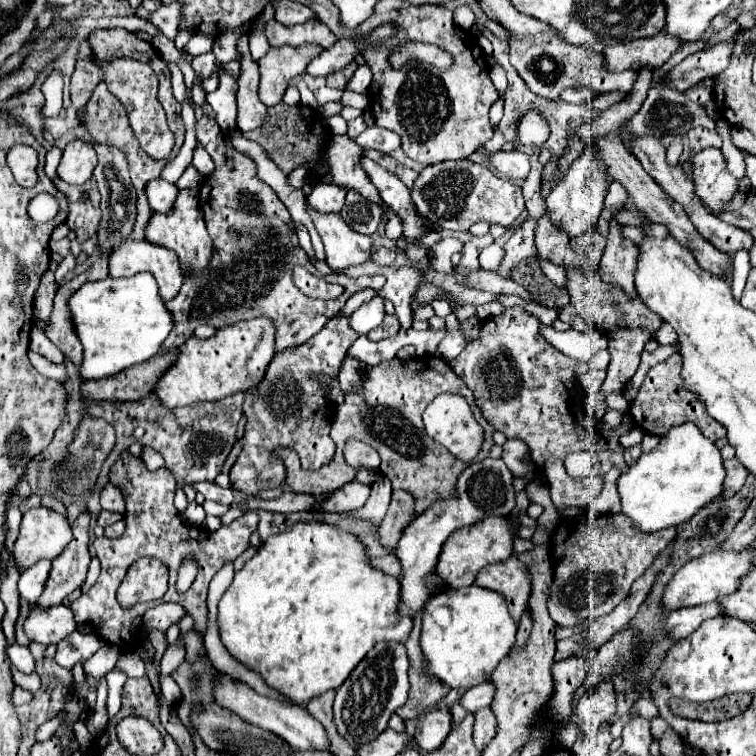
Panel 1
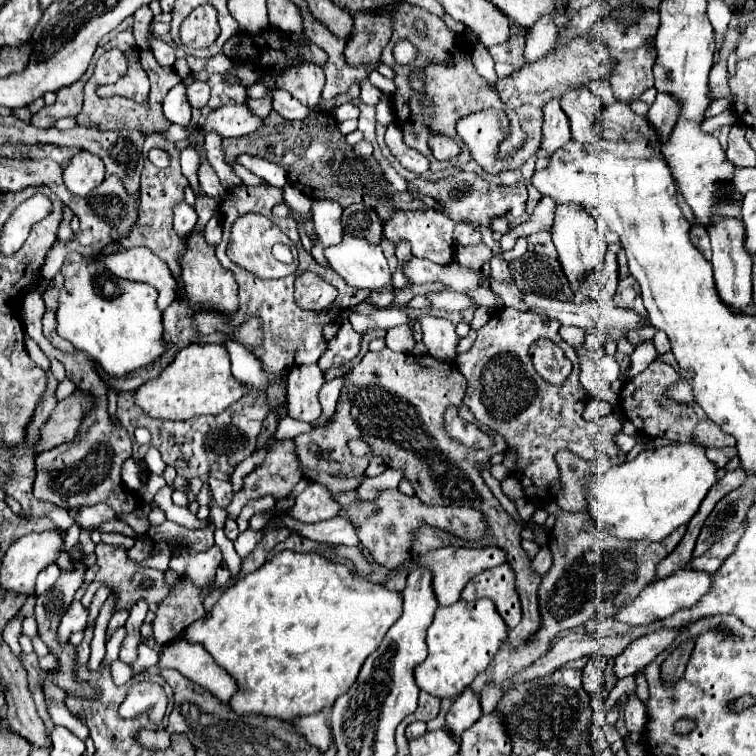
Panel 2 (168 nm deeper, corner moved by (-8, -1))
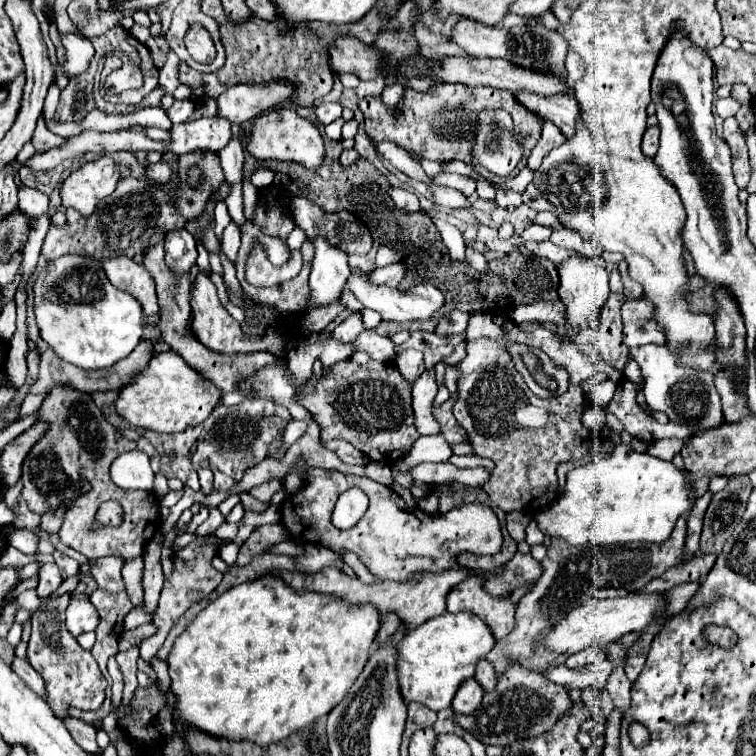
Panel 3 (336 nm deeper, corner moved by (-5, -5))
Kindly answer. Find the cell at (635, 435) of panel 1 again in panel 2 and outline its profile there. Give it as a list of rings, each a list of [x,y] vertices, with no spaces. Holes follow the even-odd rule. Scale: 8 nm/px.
[[[618,432],[616,438],[614,438],[614,442],[616,442],[616,446],[618,446],[624,454],[628,454],[628,452],[634,448],[636,438],[634,438],[634,436],[628,436],[628,434],[624,434],[624,432]]]

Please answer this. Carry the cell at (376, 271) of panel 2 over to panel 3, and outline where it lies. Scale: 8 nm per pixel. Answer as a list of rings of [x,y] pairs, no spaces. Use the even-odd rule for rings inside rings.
[[[351,272],[347,278],[347,288],[355,294],[355,298],[365,306],[381,314],[383,320],[397,320],[397,322],[409,322],[409,320],[423,320],[431,318],[445,302],[445,296],[441,290],[437,290],[431,284],[417,284],[408,290],[400,291],[397,288],[387,288],[387,286],[373,286],[369,278],[365,278],[363,272]]]

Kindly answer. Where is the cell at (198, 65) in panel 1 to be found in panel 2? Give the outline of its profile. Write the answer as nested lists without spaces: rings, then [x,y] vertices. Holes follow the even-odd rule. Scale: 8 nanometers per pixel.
[[[192,82],[188,88],[186,88],[186,98],[188,98],[188,104],[192,108],[204,108],[204,98],[210,96],[210,88],[208,88],[208,82]]]

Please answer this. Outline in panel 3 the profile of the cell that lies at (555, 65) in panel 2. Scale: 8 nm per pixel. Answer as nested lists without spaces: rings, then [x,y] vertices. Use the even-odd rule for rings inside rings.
[[[437,84],[427,92],[415,92],[413,88],[405,88],[405,98],[397,108],[403,114],[399,118],[393,118],[395,108],[383,106],[379,96],[365,98],[361,102],[361,110],[365,114],[365,132],[375,142],[391,140],[391,142],[403,146],[405,150],[421,154],[421,156],[435,160],[435,162],[465,160],[465,162],[473,164],[473,168],[479,174],[485,174],[487,180],[491,180],[491,174],[483,172],[483,168],[479,164],[475,164],[471,158],[471,146],[473,146],[471,140],[473,140],[475,116],[483,108],[503,108],[513,116],[517,136],[525,138],[523,158],[519,162],[521,168],[527,166],[527,158],[541,136],[541,118],[537,118],[535,114],[529,114],[529,110],[525,110],[525,106],[521,106],[517,102],[517,98],[507,90],[493,90],[493,88],[485,88],[485,86],[465,86],[465,84]]]

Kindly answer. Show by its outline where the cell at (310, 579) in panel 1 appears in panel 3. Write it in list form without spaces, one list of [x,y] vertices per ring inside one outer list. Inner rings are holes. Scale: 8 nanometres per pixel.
[[[265,574],[253,582],[249,580],[239,586],[233,586],[225,594],[221,594],[217,600],[211,600],[207,604],[207,608],[203,608],[195,616],[195,620],[183,630],[183,634],[175,640],[175,646],[167,658],[171,690],[179,696],[177,714],[173,714],[173,718],[177,724],[183,724],[183,726],[189,724],[189,726],[195,726],[213,736],[227,736],[231,740],[247,738],[247,740],[257,742],[259,746],[279,742],[279,740],[287,738],[289,734],[303,730],[319,716],[329,714],[329,710],[341,702],[345,692],[353,686],[353,682],[361,674],[379,628],[381,628],[381,618],[377,618],[377,610],[373,610],[373,606],[365,606],[365,610],[349,610],[349,606],[345,606],[345,602],[333,602],[333,598],[321,598],[321,594],[309,594],[309,592],[297,594],[297,590],[279,582],[279,578],[275,574]]]

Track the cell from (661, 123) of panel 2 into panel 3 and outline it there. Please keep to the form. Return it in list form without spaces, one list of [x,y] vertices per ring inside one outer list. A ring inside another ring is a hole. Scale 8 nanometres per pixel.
[[[649,126],[649,128],[645,130],[641,148],[643,148],[643,152],[645,152],[647,156],[655,156],[655,154],[657,154],[657,146],[659,146],[659,130],[657,130],[657,126]]]

